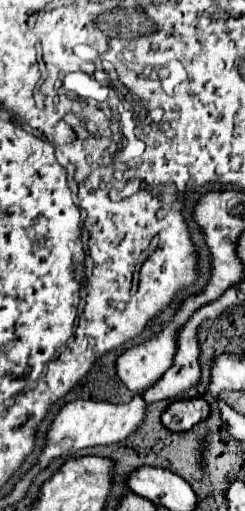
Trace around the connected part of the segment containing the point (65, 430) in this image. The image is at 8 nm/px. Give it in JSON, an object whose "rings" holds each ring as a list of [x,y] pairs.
{"rings":[[[134,396],[132,402],[128,404],[110,404],[110,402],[94,402],[94,400],[68,402],[54,418],[54,424],[48,430],[48,442],[42,450],[40,462],[30,472],[40,472],[48,468],[52,460],[70,458],[78,450],[90,446],[108,446],[108,444],[124,442],[142,426],[142,422],[146,420],[146,412],[148,412],[148,404],[140,396]]]}

